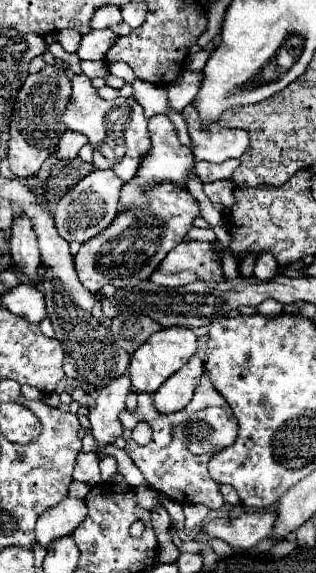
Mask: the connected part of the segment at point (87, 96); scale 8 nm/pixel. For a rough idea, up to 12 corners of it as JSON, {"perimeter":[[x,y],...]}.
{"perimeter":[[72,76],[62,122],[88,138],[96,168],[124,182],[150,148],[134,98],[100,98]]}

